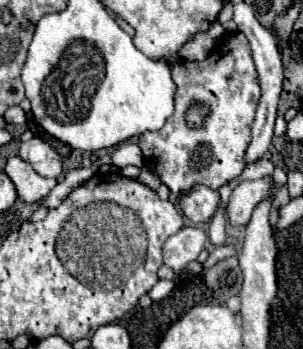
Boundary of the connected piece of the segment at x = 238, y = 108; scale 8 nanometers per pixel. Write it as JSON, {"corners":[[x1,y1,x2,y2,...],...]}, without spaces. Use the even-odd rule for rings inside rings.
{"corners":[[235,32,203,62,175,62,171,74,177,84,175,114,161,130,139,136,137,144,143,152,145,166,157,172,161,182,169,186,173,194,187,192,195,182,217,190,231,178,237,178,245,168,243,152,251,142,251,126,261,96,249,40,243,32],[193,104,201,104,207,110,199,128,191,128,185,120,187,110]]}

